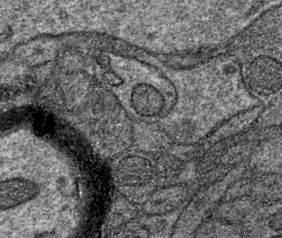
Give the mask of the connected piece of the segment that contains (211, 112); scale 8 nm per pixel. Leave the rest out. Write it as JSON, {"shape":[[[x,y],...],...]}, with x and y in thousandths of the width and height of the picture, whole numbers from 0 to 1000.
{"shape":[[[496,202],[447,206],[443,235],[486,248],[553,286],[621,366],[628,412],[617,445],[592,483],[557,517],[589,555],[617,601],[674,609],[716,601],[727,580],[791,513],[812,504],[851,471],[926,441],[926,429],[897,408],[872,374],[858,324],[855,286],[840,252],[787,210],[773,231],[674,286],[610,286],[585,261],[585,244],[553,235]]]}

